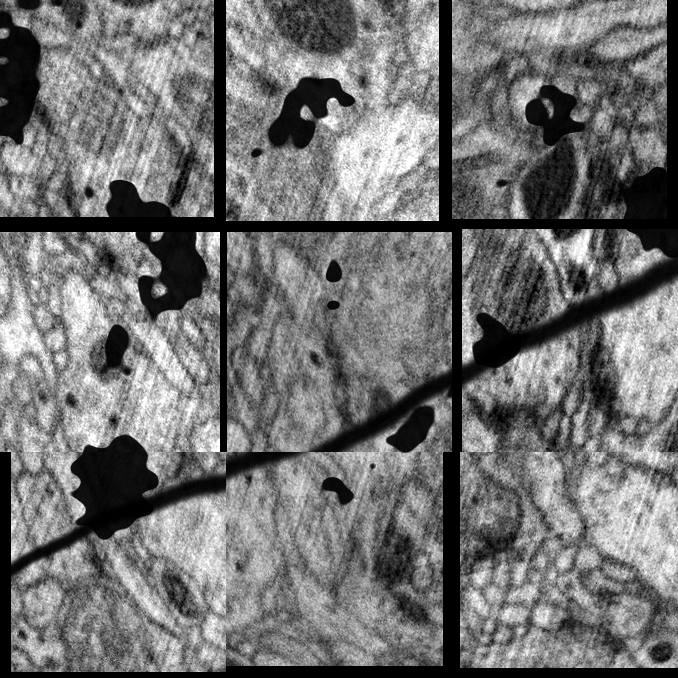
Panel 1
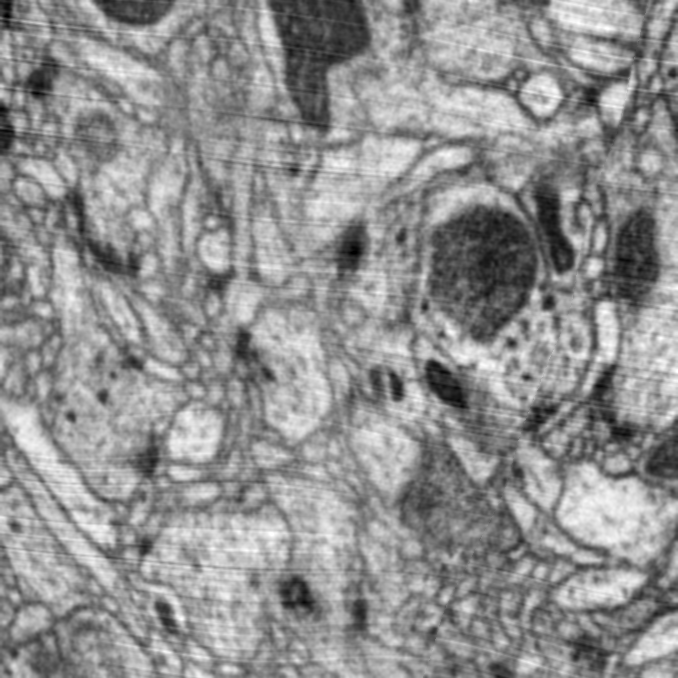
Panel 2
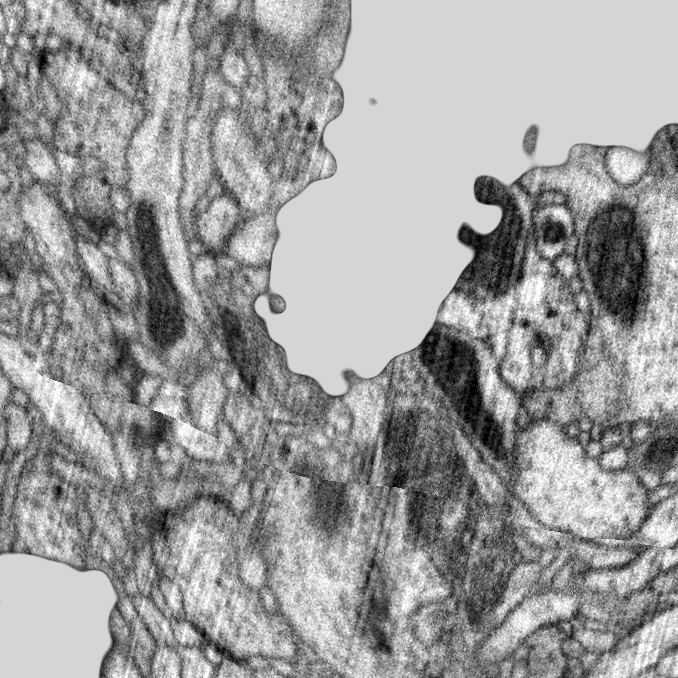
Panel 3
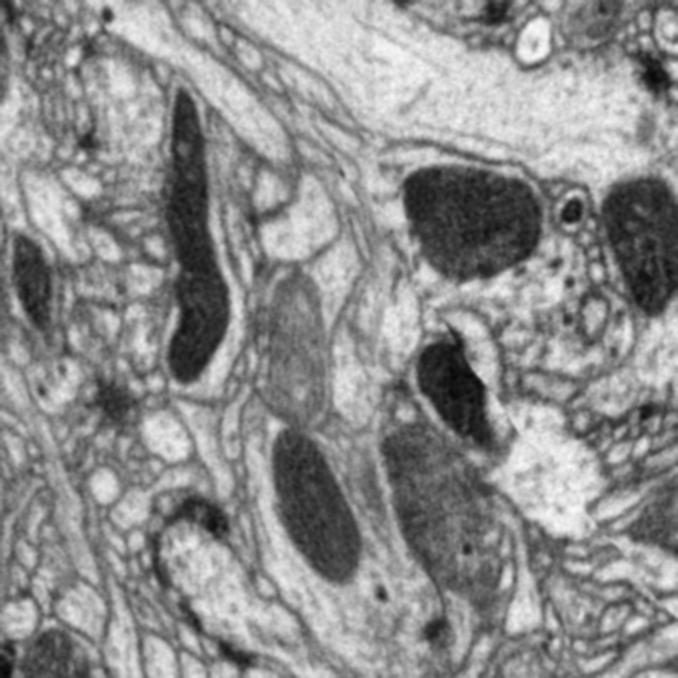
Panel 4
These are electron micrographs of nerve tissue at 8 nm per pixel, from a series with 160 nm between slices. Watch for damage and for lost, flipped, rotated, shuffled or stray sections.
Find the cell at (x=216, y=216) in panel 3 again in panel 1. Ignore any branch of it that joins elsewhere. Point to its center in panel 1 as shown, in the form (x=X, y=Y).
(x=232, y=245)

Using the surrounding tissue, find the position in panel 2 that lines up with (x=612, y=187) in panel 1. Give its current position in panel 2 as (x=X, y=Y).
(x=625, y=168)

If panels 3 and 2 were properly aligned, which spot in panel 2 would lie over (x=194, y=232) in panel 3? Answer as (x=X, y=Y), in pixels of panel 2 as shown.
(x=201, y=250)

